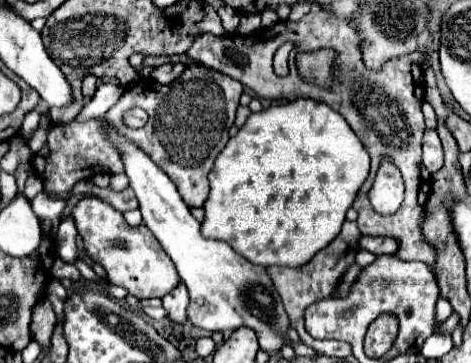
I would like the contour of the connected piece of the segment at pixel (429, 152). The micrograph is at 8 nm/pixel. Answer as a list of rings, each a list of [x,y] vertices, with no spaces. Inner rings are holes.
[[[425,131],[425,137],[423,137],[423,165],[431,173],[439,171],[441,165],[443,165],[443,149],[441,149],[439,135],[435,131]]]

